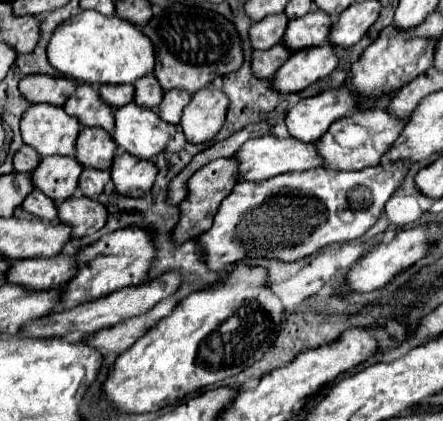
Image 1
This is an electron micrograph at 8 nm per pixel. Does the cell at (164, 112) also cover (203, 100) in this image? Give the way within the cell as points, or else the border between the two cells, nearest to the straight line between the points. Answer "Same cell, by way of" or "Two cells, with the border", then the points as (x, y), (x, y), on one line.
Two cells, with the border (179, 127), (184, 108), (191, 102), (192, 94)

